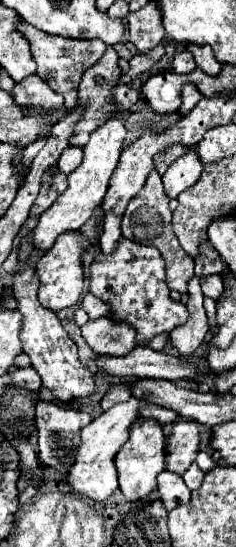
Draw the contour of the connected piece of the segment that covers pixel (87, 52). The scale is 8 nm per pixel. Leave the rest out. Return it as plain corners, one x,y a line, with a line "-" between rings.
19,20
21,34
29,40
33,60
37,62
37,76
45,80
55,92
59,92
65,98
65,106
73,108
77,104
77,86
81,82
83,72
93,66
105,52
105,42
101,40
73,40
73,38
61,38
51,36
41,30
35,30
33,26
25,24
25,20

